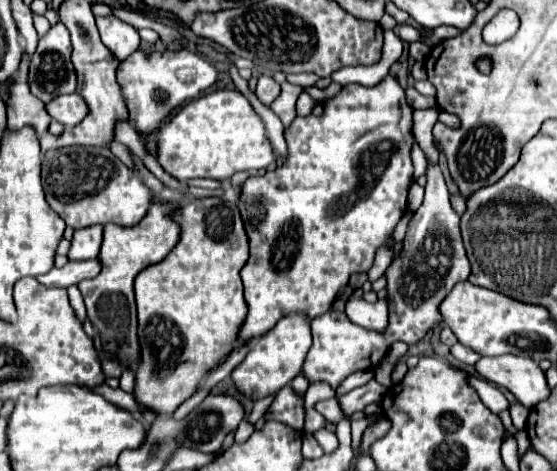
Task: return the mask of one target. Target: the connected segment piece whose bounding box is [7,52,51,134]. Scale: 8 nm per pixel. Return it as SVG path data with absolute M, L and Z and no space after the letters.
M23 54L23 60L19 64L17 76L9 84L9 98L7 98L7 124L9 128L21 128L25 124L31 124L37 134L43 134L49 128L51 116L47 114L43 102L31 94L27 84L27 66L29 66L29 54Z

